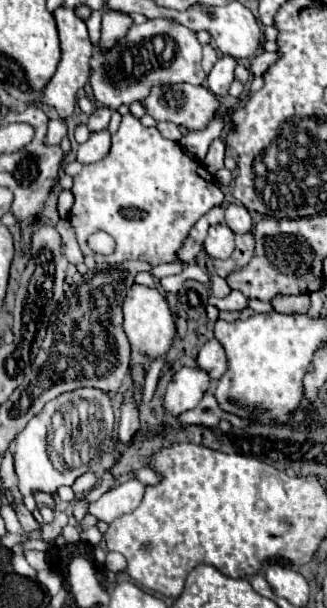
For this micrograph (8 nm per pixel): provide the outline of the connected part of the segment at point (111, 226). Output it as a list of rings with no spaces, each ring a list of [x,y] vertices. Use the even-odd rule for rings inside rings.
[[[123,115],[119,131],[113,135],[109,155],[97,163],[83,165],[73,181],[71,191],[75,195],[75,205],[71,209],[71,223],[77,231],[81,251],[93,255],[97,263],[119,263],[125,259],[141,259],[151,265],[177,263],[177,251],[183,247],[193,223],[223,201],[223,191],[199,161],[187,157],[177,141],[165,139],[155,127],[141,125],[133,115]],[[97,231],[105,231],[115,239],[115,251],[111,255],[99,255],[89,249],[87,237]]]

